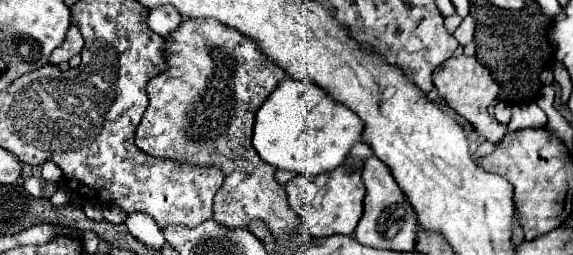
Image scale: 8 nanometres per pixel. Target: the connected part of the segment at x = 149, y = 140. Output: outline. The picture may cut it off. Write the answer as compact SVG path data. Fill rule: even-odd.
M191 18L181 22L179 28L165 38L165 62L167 68L147 82L145 90L149 96L149 108L137 126L135 144L145 154L155 158L171 158L175 162L187 162L191 166L219 168L225 174L225 182L215 194L213 220L221 226L235 230L247 228L253 220L261 220L267 224L275 238L299 234L299 218L289 208L285 188L275 180L275 168L265 164L251 144L255 112L285 78L285 72L269 56L263 54L255 40L213 18Z

